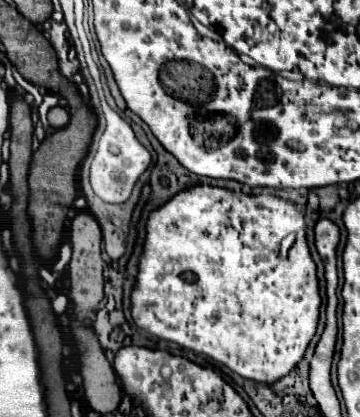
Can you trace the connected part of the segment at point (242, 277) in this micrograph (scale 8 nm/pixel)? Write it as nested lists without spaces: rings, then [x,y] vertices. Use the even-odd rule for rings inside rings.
[[[197,184],[177,192],[163,206],[155,208],[147,218],[145,230],[147,236],[137,264],[139,272],[131,292],[131,316],[139,328],[195,350],[225,364],[235,374],[263,384],[275,384],[275,380],[287,376],[287,372],[303,360],[317,332],[321,294],[315,260],[311,270],[309,264],[303,262],[303,258],[307,258],[307,232],[297,202],[277,194],[253,196],[243,190]],[[289,232],[297,232],[295,258],[281,260],[279,244]],[[187,272],[195,278],[185,280]]]

